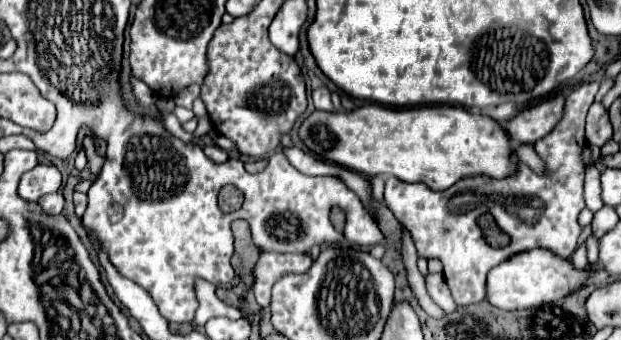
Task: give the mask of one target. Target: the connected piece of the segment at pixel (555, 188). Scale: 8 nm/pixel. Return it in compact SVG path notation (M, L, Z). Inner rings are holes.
M585 83L579 89L571 91L567 95L565 103L565 117L559 121L559 125L543 139L535 143L537 155L547 163L549 177L535 175L527 165L519 163L519 171L505 179L487 179L487 177L473 177L473 179L461 179L453 187L445 191L433 191L423 183L405 183L397 177L385 178L384 201L389 209L395 213L395 217L407 227L411 233L411 239L417 247L417 257L423 259L439 259L445 267L445 281L451 289L451 295L457 305L473 305L487 299L487 273L499 265L501 261L521 253L529 251L533 247L545 247L555 253L561 253L563 257L569 257L577 249L577 239L581 235L581 225L577 223L577 215L585 207L583 199L583 179L585 179L585 163L583 163L583 151L587 147L585 139L585 117L589 107L595 101L595 95L599 91L599 83ZM479 213L491 213L497 221L497 225L511 237L511 243L505 249L493 249L485 243L483 233L479 233L477 217Z

